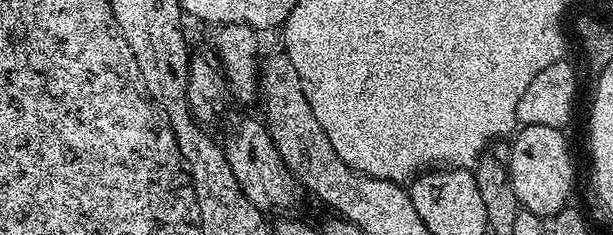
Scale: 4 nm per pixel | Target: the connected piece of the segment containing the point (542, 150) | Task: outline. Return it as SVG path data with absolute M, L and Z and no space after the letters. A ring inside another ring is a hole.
M548 125L522 127L513 136L514 148L508 151L510 180L519 204L525 210L543 217L557 215L571 202L570 190L574 187L574 163L570 160L570 147L566 144L564 136L562 131L552 129Z

